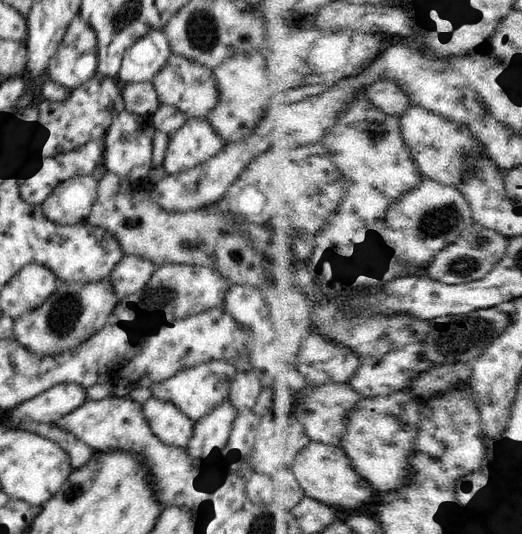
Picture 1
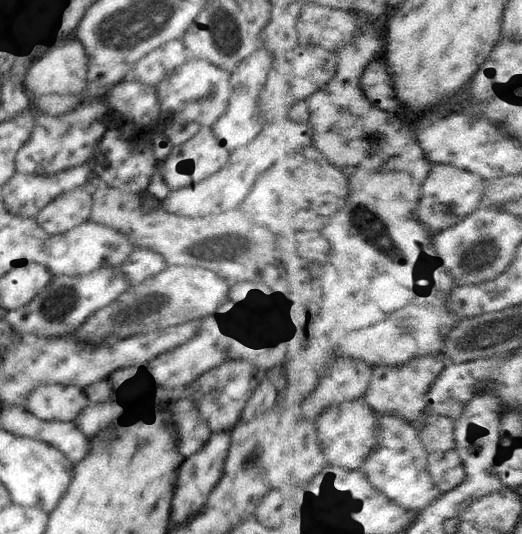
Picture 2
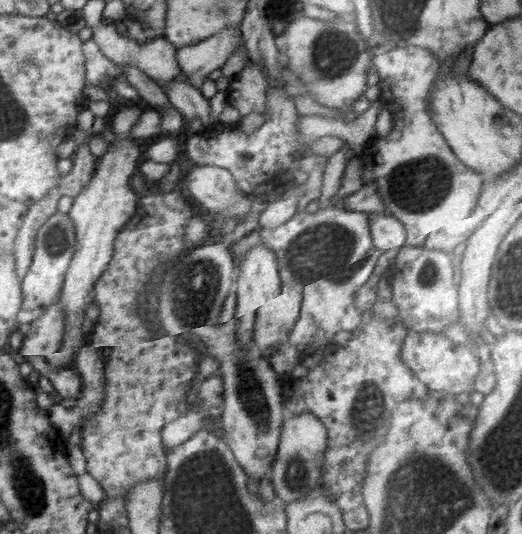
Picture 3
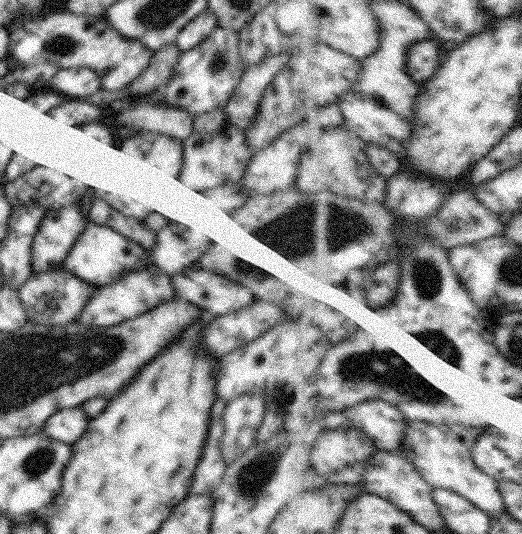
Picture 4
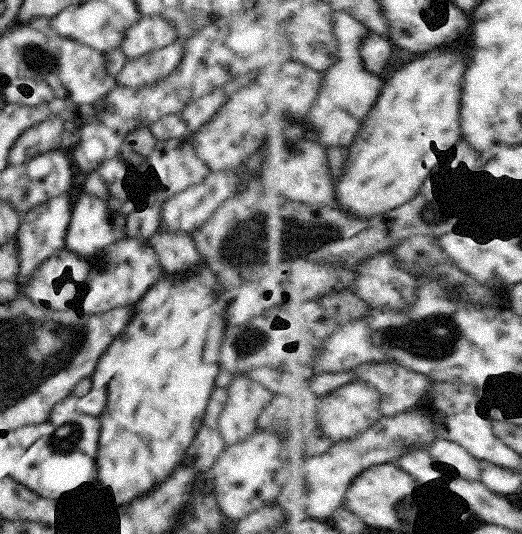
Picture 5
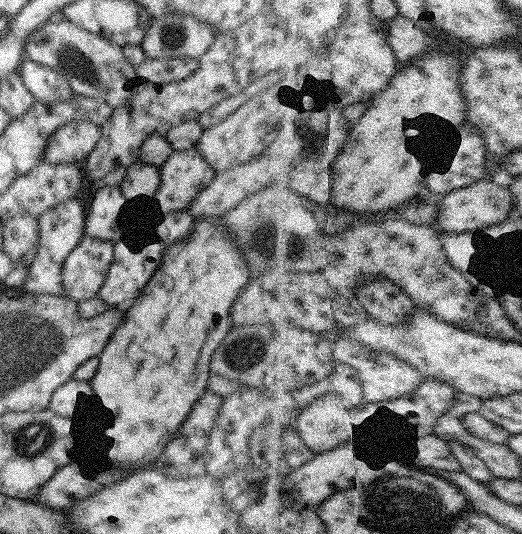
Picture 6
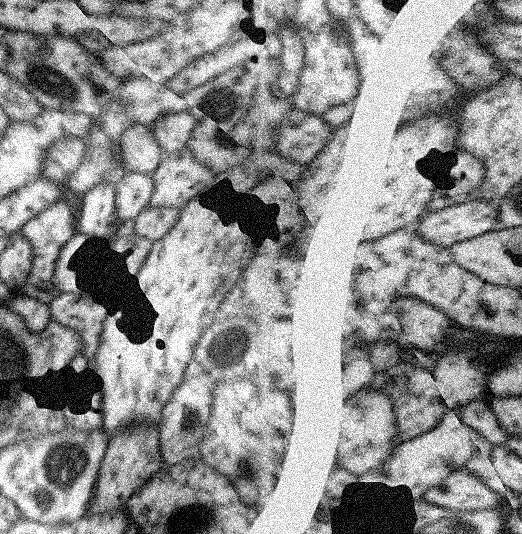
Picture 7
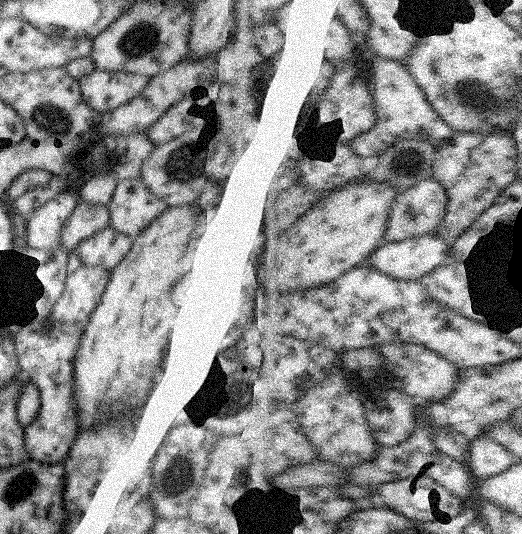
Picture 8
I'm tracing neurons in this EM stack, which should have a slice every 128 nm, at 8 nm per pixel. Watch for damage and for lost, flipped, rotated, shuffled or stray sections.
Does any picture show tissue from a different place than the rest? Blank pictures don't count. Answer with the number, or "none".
3

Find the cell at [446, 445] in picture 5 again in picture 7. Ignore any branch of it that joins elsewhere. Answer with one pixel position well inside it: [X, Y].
[465, 491]

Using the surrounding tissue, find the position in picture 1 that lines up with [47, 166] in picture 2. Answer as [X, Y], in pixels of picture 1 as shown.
[55, 158]

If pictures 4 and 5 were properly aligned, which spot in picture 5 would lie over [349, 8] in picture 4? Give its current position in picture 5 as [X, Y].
[315, 21]

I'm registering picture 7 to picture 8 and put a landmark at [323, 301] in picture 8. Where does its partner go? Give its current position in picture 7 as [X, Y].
[366, 297]

